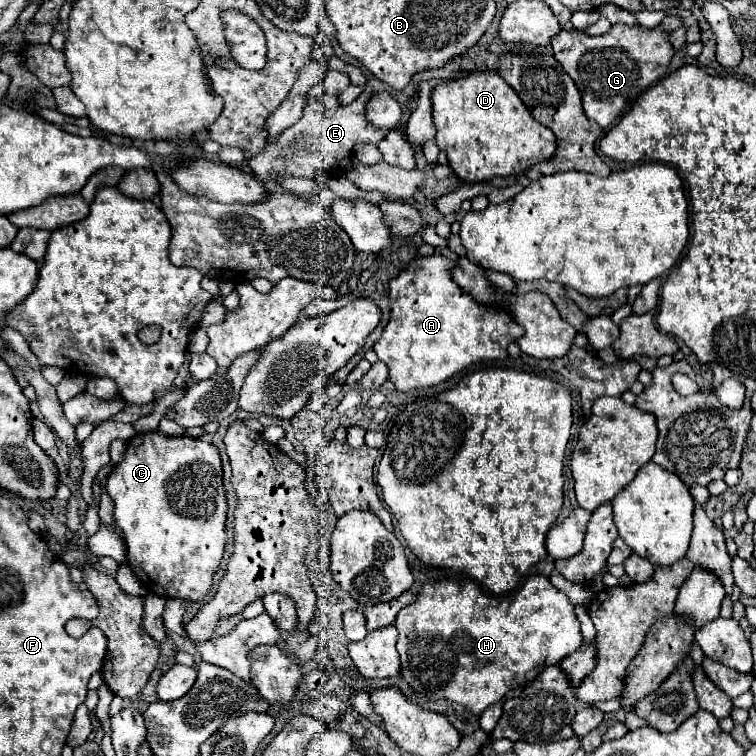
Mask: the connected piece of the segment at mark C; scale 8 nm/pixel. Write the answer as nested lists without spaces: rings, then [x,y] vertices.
[[[159,431],[137,433],[127,443],[123,461],[107,477],[105,489],[115,501],[115,523],[123,531],[127,561],[149,593],[203,601],[225,551],[227,501],[221,481],[221,459],[213,443],[193,437],[167,437]]]

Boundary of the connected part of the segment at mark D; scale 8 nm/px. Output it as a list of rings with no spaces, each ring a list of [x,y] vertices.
[[[475,69],[453,77],[447,83],[441,83],[431,93],[431,107],[433,107],[433,123],[437,127],[435,143],[441,151],[445,151],[447,161],[455,175],[465,183],[489,181],[493,177],[509,177],[521,173],[555,153],[555,135],[551,129],[543,127],[533,115],[527,111],[519,95],[507,85],[507,81],[493,73],[491,69]]]

